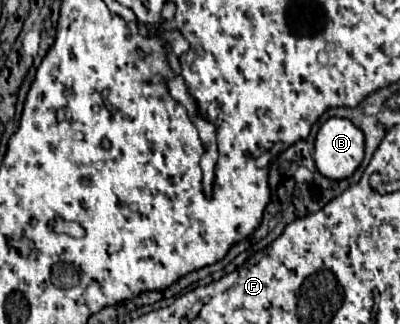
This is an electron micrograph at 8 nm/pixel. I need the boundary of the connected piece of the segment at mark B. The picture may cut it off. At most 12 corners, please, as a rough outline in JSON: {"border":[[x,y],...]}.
{"border":[[328,118],[314,142],[322,176],[350,178],[364,158],[364,134]]}

